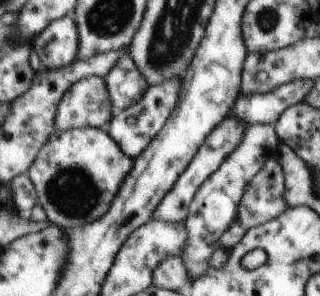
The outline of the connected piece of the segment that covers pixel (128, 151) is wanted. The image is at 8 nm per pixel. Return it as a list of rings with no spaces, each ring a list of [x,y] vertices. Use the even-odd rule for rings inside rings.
[[[179,76],[149,86],[136,104],[126,108],[126,110],[119,111],[110,119],[104,130],[108,133],[108,136],[112,137],[112,140],[116,141],[116,144],[120,145],[120,150],[123,150],[128,158],[134,160],[139,154],[142,154],[158,132],[164,128],[168,118],[176,108],[180,88],[182,88],[182,80]]]

